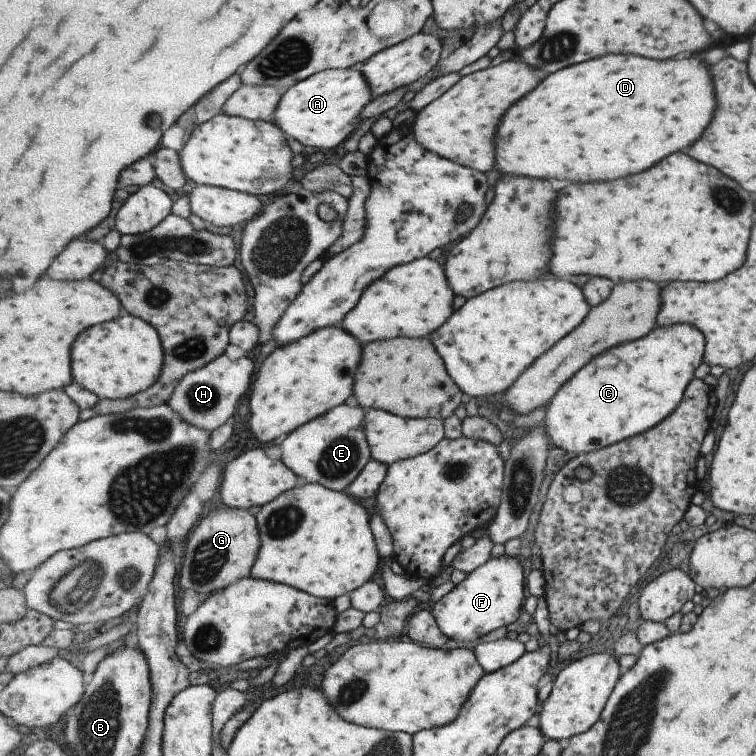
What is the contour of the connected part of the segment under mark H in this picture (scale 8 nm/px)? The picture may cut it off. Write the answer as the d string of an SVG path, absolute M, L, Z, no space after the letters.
M224 354L213 359L207 366L191 372L179 382L179 386L175 388L171 400L168 404L175 410L179 412L179 416L201 428L201 430L217 430L221 428L225 422L229 422L231 417L237 415L237 410L239 410L239 402L245 404L241 398L243 396L249 397L252 390L251 378L253 378L253 360L243 356L239 360L229 360Z

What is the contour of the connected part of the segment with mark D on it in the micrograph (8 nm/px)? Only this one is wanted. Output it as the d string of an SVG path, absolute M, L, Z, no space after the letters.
M609 54L569 66L545 78L503 118L495 138L497 166L503 174L569 182L613 182L645 172L673 152L701 138L713 118L713 80L703 60L649 60L643 56Z

